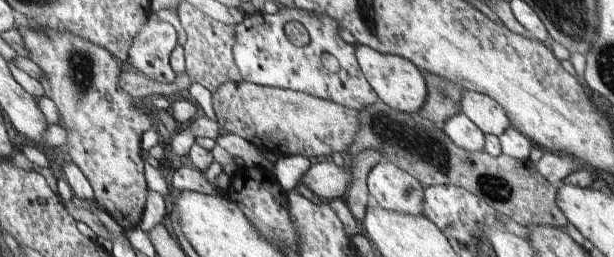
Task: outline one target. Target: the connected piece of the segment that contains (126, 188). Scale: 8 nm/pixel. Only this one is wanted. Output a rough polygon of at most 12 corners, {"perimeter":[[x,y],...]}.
{"perimeter":[[18,31],[69,156],[123,229],[149,190],[148,116],[118,60],[68,31]]}

